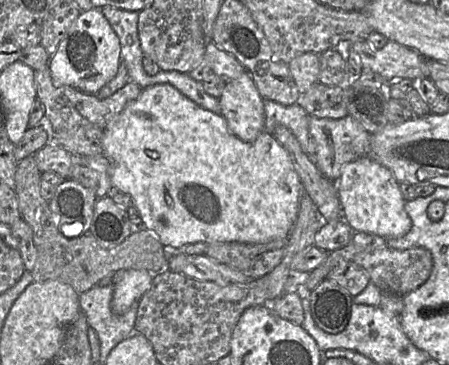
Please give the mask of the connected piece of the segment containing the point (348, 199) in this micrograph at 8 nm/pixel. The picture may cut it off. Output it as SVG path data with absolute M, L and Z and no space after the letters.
M362 156L344 165L337 193L343 219L354 232L367 232L387 239L402 237L410 231L412 222L405 210L406 200L400 183L389 168L372 157Z

